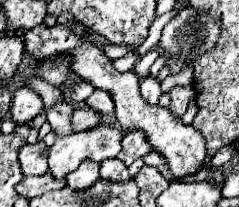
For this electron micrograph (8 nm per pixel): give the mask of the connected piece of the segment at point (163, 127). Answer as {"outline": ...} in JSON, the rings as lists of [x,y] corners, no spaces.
{"outline":[[[42,23],[42,25],[38,25],[30,31],[18,29],[16,35],[24,39],[26,53],[34,61],[46,61],[46,59],[52,59],[52,57],[66,57],[70,61],[72,73],[76,73],[78,77],[82,77],[84,81],[92,83],[98,89],[106,89],[110,93],[112,101],[114,101],[114,113],[116,113],[116,119],[122,125],[122,129],[126,129],[126,131],[142,129],[146,133],[148,141],[152,143],[152,149],[166,157],[168,167],[170,167],[170,171],[176,179],[182,179],[186,175],[192,175],[192,173],[208,167],[208,165],[204,165],[204,137],[200,135],[200,131],[194,129],[192,125],[184,125],[166,107],[150,105],[148,101],[144,101],[142,95],[140,95],[138,75],[134,71],[118,73],[112,67],[112,59],[106,57],[104,49],[94,45],[90,39],[74,33],[70,23],[54,25],[54,27],[46,27]]]}

